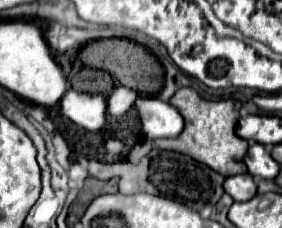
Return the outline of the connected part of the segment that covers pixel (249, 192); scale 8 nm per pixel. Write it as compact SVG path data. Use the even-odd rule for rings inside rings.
M231 175L223 183L225 193L229 193L235 201L249 201L257 195L257 185L251 175Z

